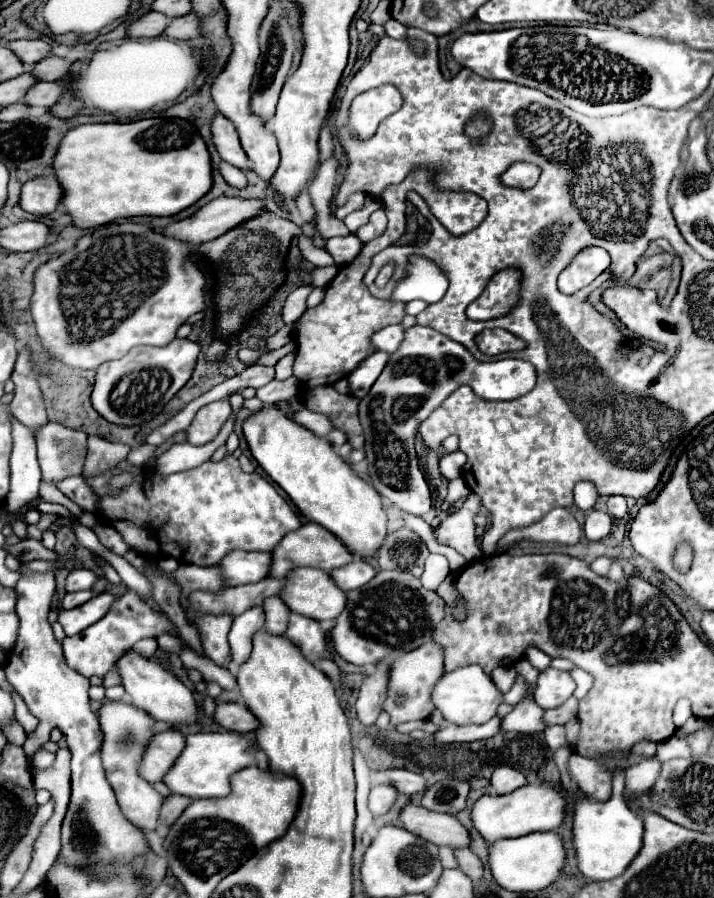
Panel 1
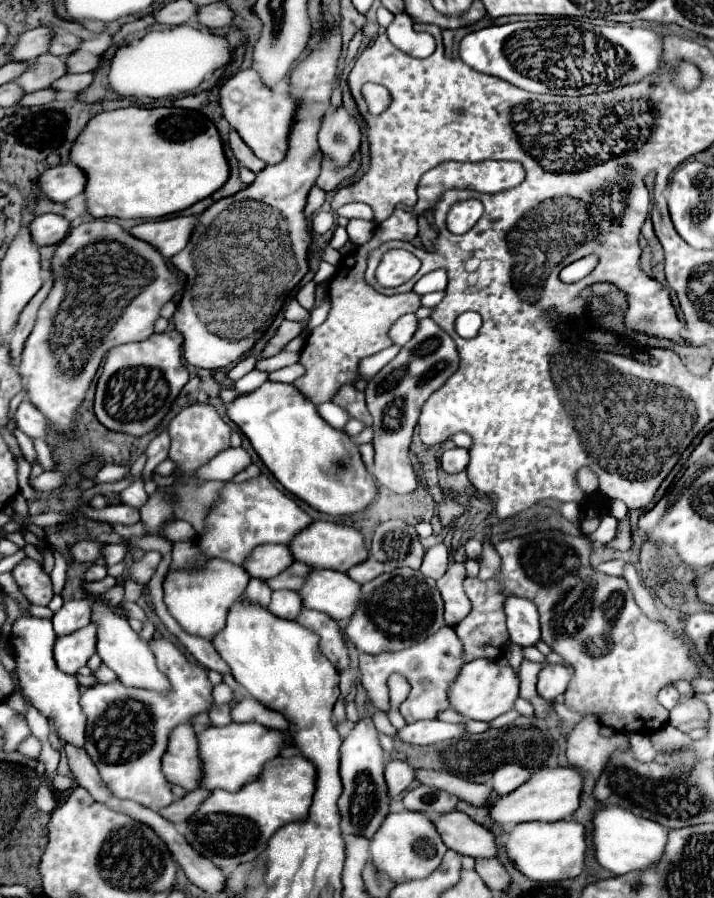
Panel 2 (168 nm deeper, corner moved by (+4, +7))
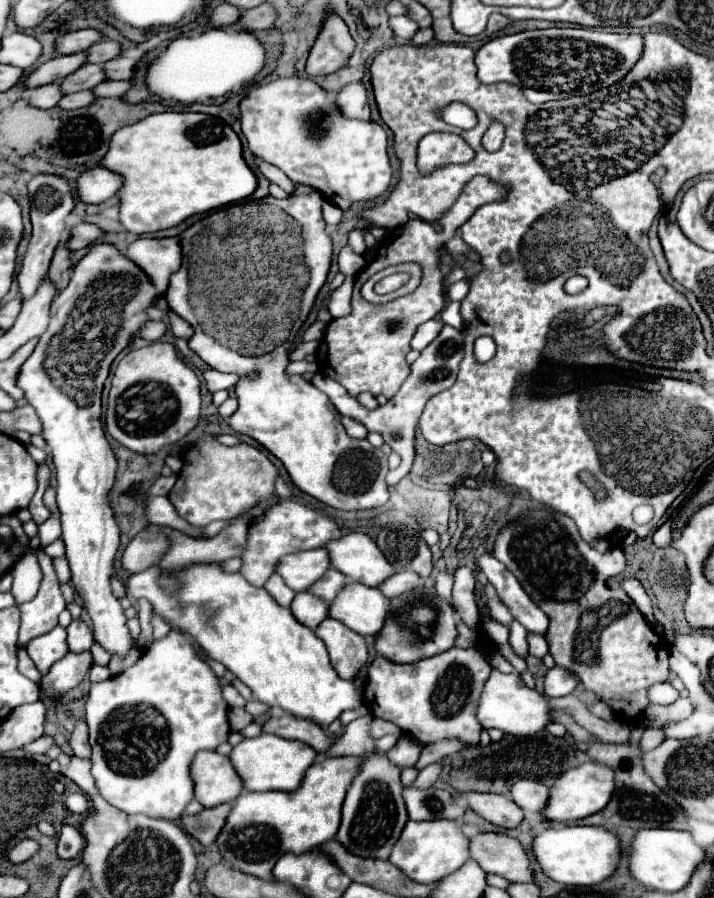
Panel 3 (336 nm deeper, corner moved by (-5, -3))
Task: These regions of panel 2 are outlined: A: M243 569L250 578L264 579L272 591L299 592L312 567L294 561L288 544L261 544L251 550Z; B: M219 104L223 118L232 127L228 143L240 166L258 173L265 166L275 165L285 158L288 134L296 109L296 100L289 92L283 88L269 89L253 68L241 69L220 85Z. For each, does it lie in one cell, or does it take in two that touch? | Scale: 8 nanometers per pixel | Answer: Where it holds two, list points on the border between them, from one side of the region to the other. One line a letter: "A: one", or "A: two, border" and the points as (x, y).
A: two, border (294, 561), (277, 574), (265, 580)
B: two, border (231, 128), (249, 147), (266, 165)

